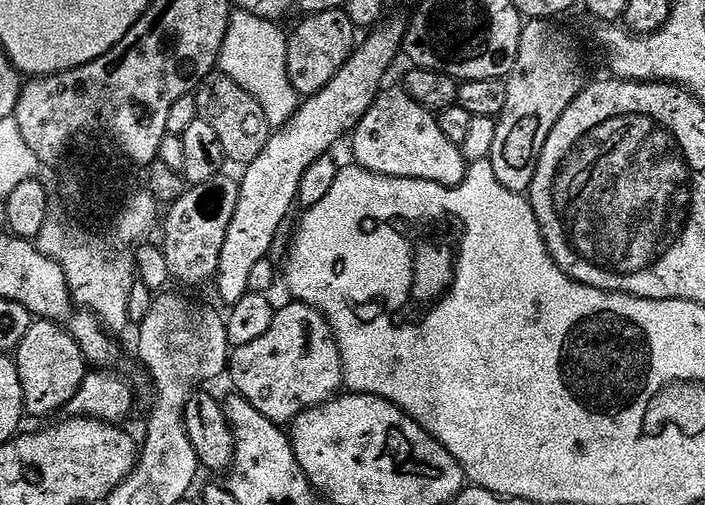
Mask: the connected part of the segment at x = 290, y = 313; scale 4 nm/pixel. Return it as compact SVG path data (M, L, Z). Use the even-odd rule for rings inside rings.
M292 302L292 305L288 309L279 313L278 319L275 324L272 325L272 329L266 333L262 338L258 338L254 342L237 347L234 352L234 364L240 367L240 388L239 391L243 397L247 400L251 400L254 407L262 413L267 420L275 422L277 425L284 426L284 423L295 422L300 416L312 411L313 408L320 407L321 404L326 404L330 400L336 399L341 395L344 382L346 384L346 363L345 358L342 355L341 346L337 343L337 333L333 329L333 325L330 323L328 316L324 312L317 308L312 308L309 304L303 302Z

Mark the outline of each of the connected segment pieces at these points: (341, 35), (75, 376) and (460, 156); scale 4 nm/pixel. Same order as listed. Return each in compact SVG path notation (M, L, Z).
M347 11L320 12L309 15L290 44L292 85L301 97L317 96L342 70L358 47L358 29Z
M37 319L30 334L20 343L18 355L22 360L20 368L24 373L29 407L40 416L47 412L56 412L67 404L69 407L84 387L84 380L90 375L90 364L83 348L71 331L60 322Z
M408 90L377 96L372 109L351 133L351 140L355 163L368 172L378 172L383 176L438 182L454 188L464 183L470 171L461 145L446 138L437 113L424 108Z

